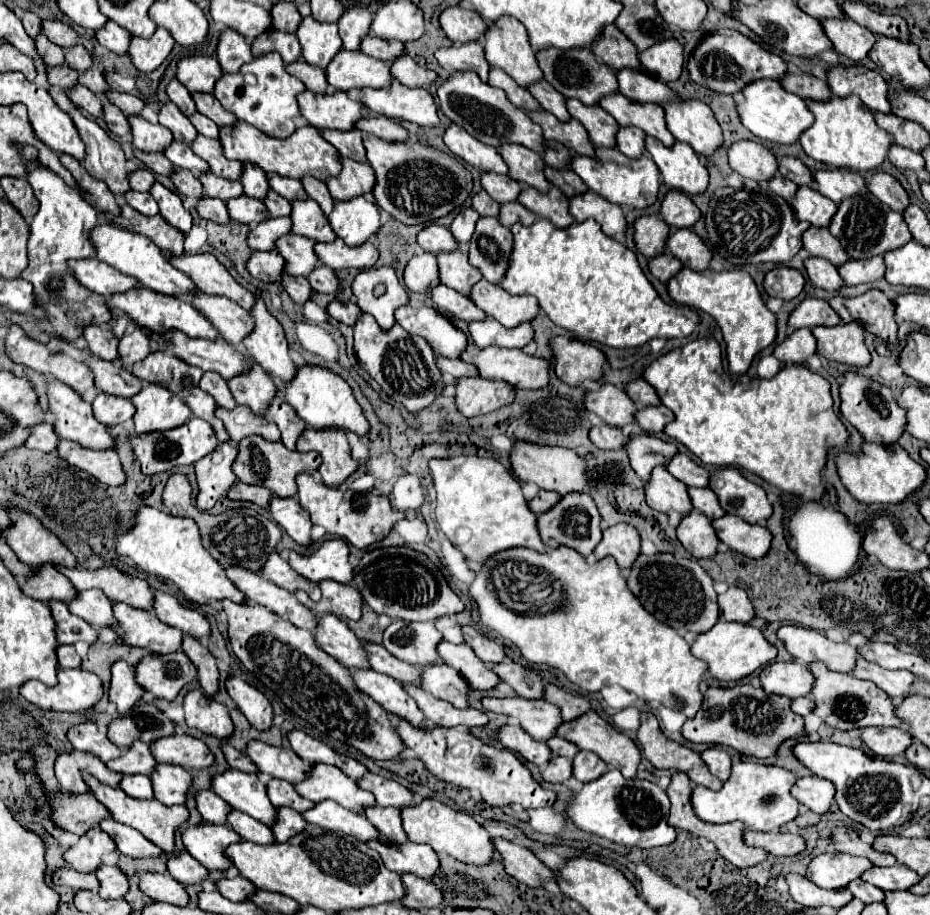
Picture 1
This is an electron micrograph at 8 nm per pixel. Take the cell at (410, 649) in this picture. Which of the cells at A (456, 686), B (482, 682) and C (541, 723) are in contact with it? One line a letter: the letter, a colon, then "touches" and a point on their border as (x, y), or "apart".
A: touches (431, 664)
B: touches (437, 650)
C: apart

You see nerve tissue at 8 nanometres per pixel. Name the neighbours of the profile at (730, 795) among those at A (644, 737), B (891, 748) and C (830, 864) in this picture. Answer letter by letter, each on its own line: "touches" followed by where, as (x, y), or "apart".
A: touches (710, 788)
B: apart
C: apart

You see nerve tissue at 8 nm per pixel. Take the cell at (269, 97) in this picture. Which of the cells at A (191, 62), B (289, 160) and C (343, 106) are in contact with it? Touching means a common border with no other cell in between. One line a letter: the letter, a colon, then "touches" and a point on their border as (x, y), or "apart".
A: touches (215, 82)
B: touches (265, 132)
C: touches (298, 103)

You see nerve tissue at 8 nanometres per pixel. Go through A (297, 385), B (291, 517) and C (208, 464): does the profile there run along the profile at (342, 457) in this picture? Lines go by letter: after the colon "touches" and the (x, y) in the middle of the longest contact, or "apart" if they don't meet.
A: touches (326, 428)
B: apart
C: apart

